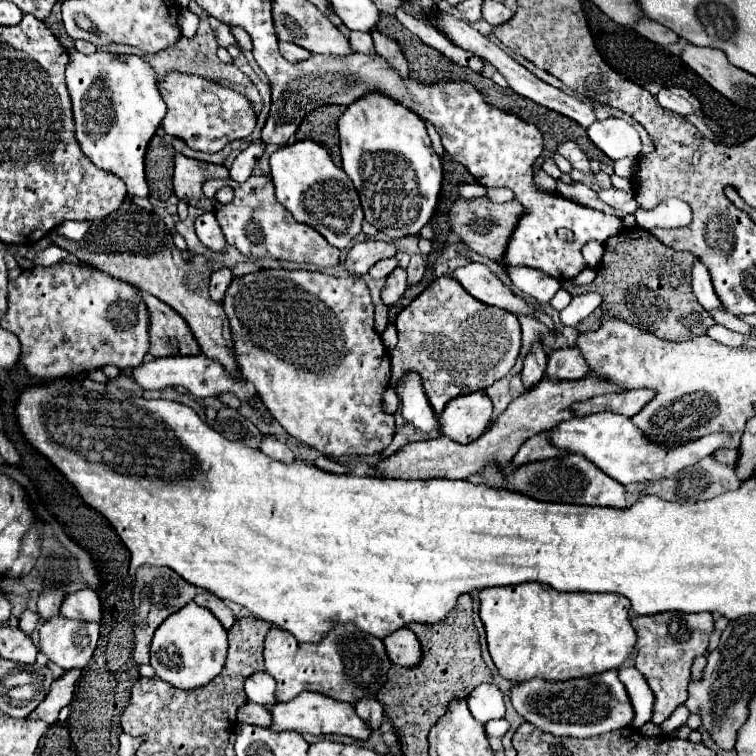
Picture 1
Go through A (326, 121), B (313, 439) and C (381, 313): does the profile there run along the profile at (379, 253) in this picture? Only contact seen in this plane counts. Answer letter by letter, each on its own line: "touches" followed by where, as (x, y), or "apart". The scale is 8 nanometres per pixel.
A: apart
B: touches (357, 275)
C: apart

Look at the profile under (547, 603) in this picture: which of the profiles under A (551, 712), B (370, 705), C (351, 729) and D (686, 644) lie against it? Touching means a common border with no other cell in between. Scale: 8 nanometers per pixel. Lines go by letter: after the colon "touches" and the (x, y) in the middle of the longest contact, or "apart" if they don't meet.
A: touches (564, 679)
B: apart
C: apart
D: touches (635, 634)

